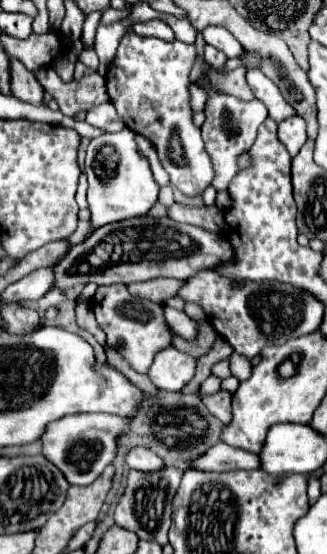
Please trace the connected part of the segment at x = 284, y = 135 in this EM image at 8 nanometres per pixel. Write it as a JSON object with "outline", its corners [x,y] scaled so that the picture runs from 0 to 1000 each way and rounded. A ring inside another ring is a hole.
{"outline":[[[902,208],[890,215],[872,215],[853,222],[853,236],[847,236],[853,255],[878,265],[884,280],[902,283],[914,276],[914,269],[933,262],[939,244],[933,244],[933,218]]]}

